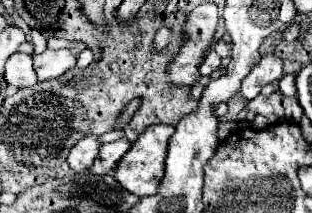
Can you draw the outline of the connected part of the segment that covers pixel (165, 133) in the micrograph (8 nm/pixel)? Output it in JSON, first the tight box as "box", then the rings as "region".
{"box":[115,125,175,197],"region":[[[153,125],[151,129],[147,129],[145,133],[139,135],[137,141],[133,141],[131,151],[127,153],[127,157],[123,157],[123,161],[119,161],[119,165],[115,167],[115,179],[133,195],[137,197],[147,197],[147,195],[155,195],[157,187],[165,175],[165,157],[167,157],[167,145],[171,135],[175,133],[175,127],[169,125]]]}

